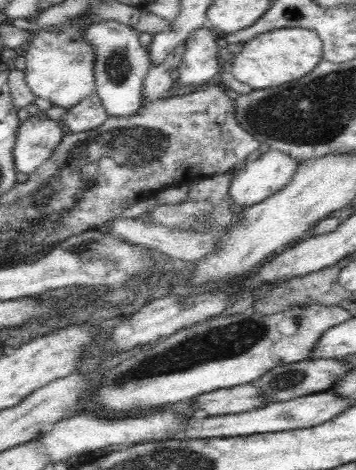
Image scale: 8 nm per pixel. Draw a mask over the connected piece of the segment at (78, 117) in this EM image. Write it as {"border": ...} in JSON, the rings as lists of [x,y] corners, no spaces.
{"border":[[[95,92],[90,93],[77,105],[70,107],[63,113],[60,123],[65,132],[85,132],[99,128],[108,119],[108,113]]]}

